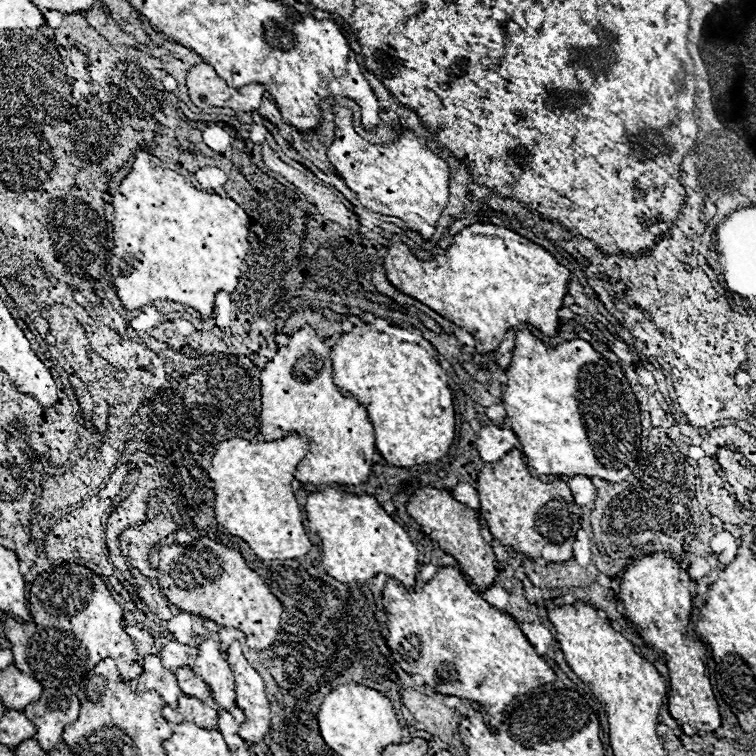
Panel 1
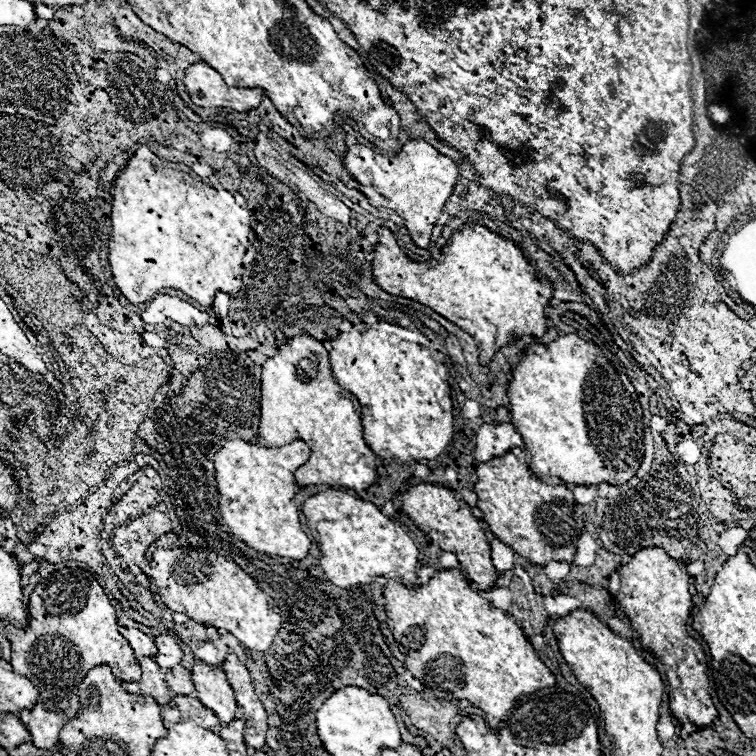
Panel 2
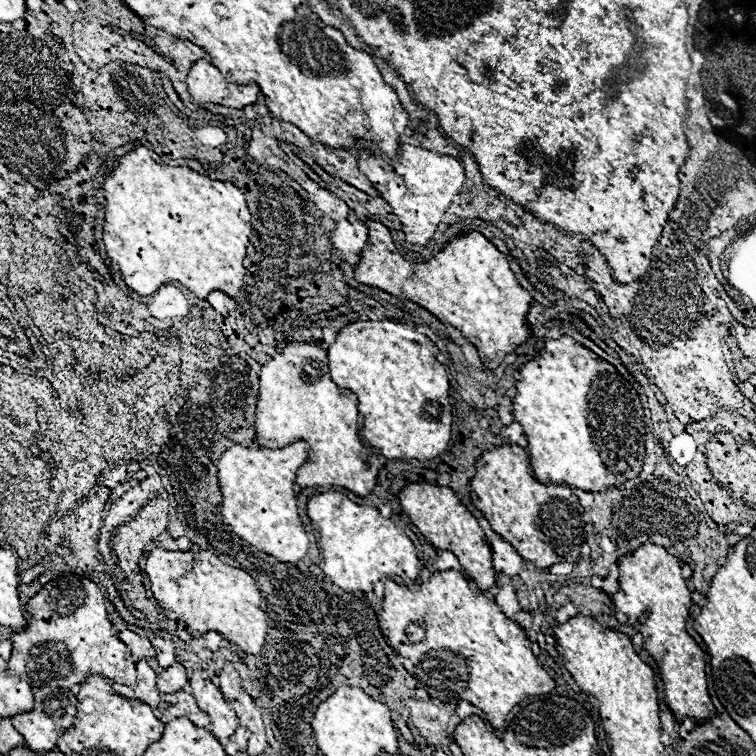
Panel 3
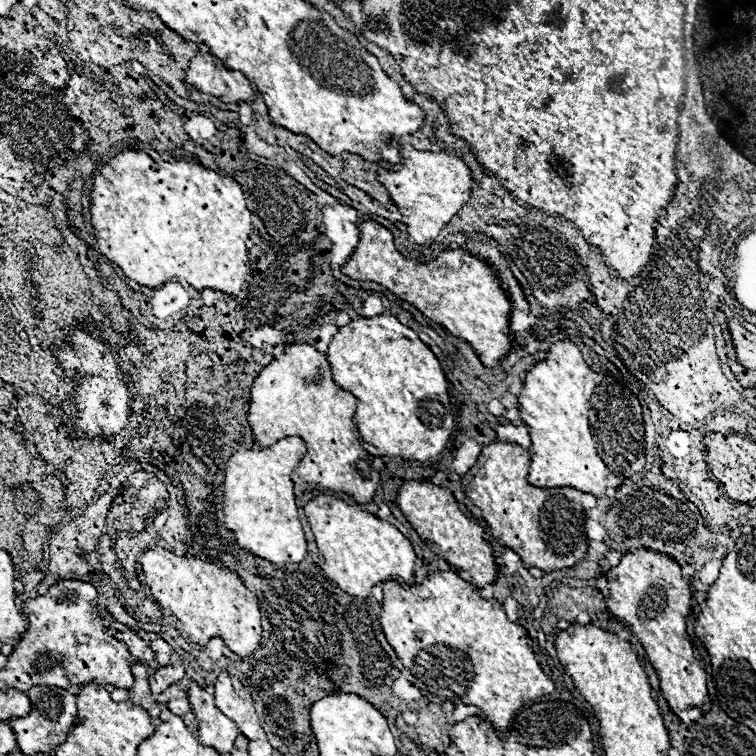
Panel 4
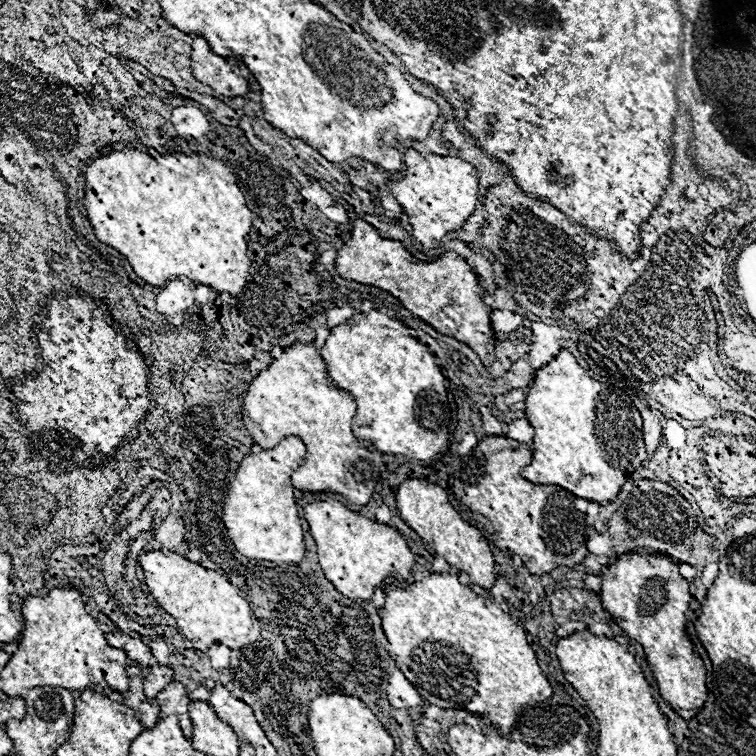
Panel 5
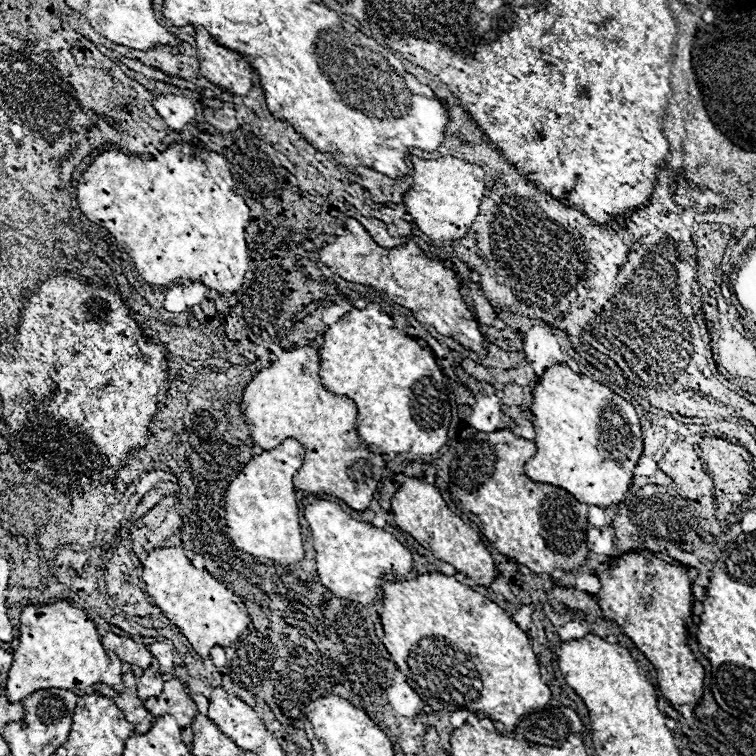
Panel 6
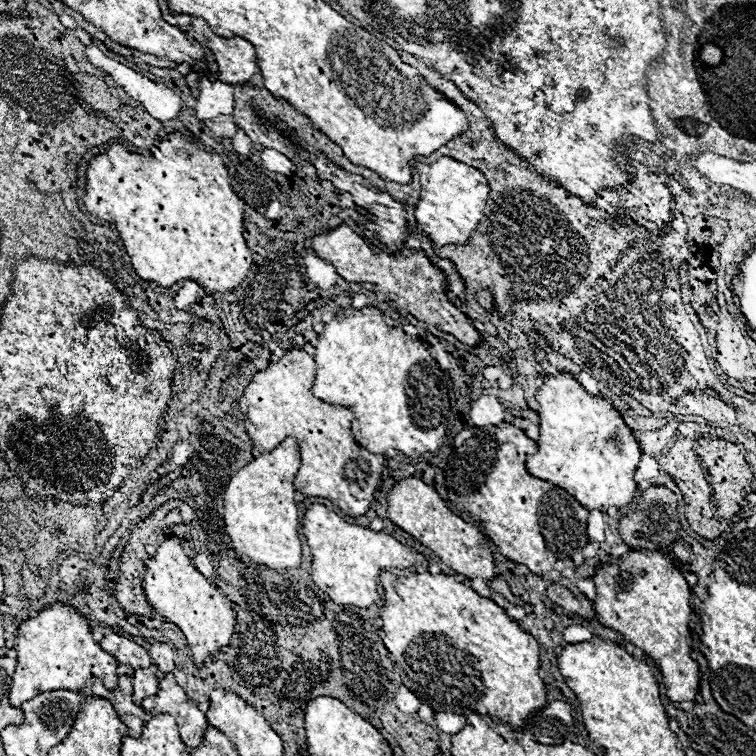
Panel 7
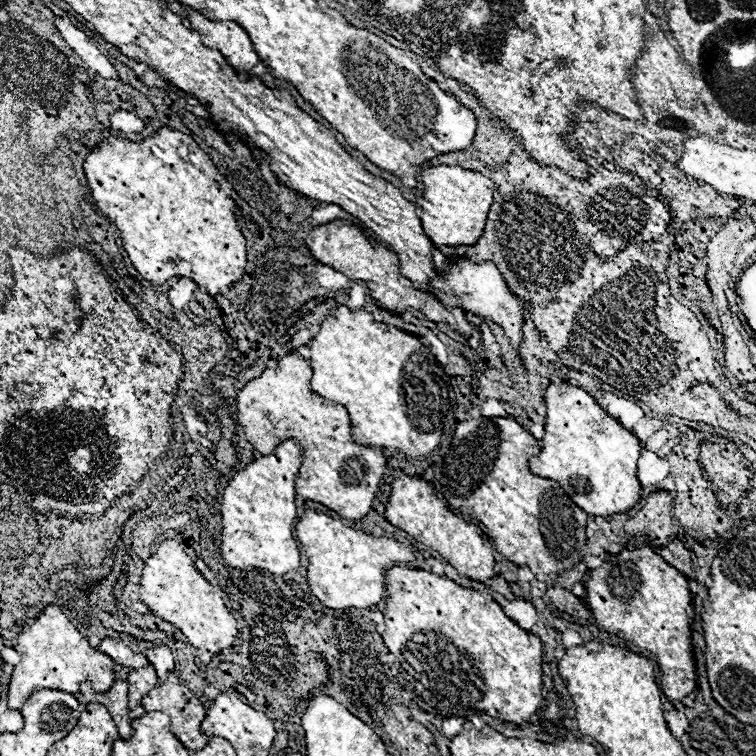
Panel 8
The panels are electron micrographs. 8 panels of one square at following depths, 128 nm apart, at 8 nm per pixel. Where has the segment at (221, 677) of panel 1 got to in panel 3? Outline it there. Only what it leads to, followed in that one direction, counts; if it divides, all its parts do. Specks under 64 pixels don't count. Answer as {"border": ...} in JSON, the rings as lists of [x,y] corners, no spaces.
{"border":[[[194,670],[190,674],[190,692],[196,698],[198,708],[204,708],[204,712],[208,712],[210,722],[212,722],[210,732],[214,736],[220,736],[220,742],[224,744],[238,726],[238,716],[234,708],[224,698],[218,684],[202,676],[202,670]]]}

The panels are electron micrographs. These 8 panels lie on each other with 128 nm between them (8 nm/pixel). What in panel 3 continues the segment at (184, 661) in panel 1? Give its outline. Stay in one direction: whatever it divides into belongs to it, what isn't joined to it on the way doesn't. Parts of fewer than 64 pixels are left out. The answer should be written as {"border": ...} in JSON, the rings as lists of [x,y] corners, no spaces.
{"border":[[[150,638],[154,650],[156,650],[156,660],[160,662],[162,668],[168,668],[174,660],[176,660],[176,646],[172,640],[166,640],[166,638]]]}

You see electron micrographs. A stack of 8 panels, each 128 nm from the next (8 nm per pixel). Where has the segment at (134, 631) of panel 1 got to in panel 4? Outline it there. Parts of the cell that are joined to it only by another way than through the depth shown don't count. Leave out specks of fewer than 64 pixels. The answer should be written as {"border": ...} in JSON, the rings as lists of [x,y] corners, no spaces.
{"border":[[[116,630],[116,640],[124,642],[128,652],[132,652],[132,656],[136,656],[140,662],[154,660],[154,652],[150,648],[150,642],[144,642],[136,632],[118,632]]]}

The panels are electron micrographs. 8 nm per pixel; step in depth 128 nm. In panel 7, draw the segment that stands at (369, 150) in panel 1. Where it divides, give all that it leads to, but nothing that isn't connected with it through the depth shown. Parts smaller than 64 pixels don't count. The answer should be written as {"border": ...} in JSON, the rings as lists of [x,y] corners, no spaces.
{"border":[[[438,158],[432,164],[414,164],[420,174],[420,198],[414,208],[414,218],[418,228],[430,236],[436,246],[464,244],[470,238],[476,224],[482,218],[488,200],[488,180],[478,170],[454,158]]]}

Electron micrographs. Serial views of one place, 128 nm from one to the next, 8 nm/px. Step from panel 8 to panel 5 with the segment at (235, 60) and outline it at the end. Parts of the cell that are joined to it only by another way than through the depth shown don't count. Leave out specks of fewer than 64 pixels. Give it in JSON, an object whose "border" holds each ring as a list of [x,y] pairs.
{"border":[[[200,36],[194,38],[190,60],[192,60],[192,64],[190,64],[192,76],[196,76],[196,80],[210,86],[218,94],[236,98],[236,96],[244,96],[248,92],[248,82],[242,76],[238,64],[216,56],[208,48],[204,38],[200,38]]]}

